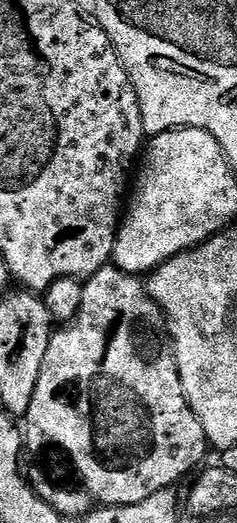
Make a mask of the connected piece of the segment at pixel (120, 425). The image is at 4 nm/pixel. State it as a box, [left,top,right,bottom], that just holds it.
[26,263,210,506]

